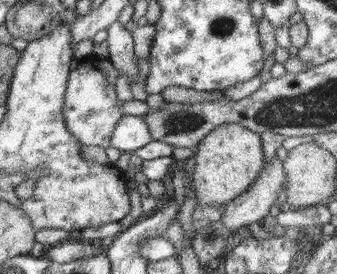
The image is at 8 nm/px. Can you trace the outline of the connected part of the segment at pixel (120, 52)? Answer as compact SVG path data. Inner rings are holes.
M116 21L107 29L107 40L105 42L109 51L108 60L112 62L112 66L116 67L120 74L127 76L131 85L138 73L131 32L125 30L125 27Z

